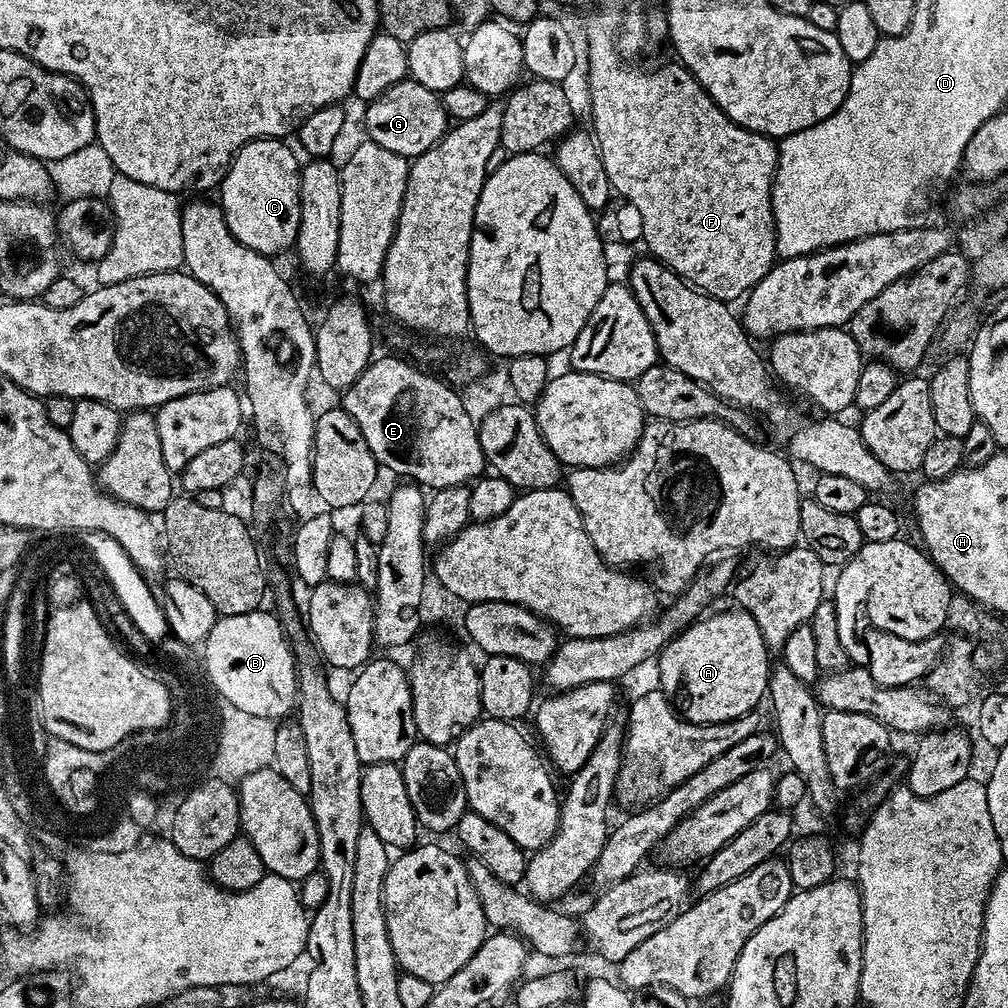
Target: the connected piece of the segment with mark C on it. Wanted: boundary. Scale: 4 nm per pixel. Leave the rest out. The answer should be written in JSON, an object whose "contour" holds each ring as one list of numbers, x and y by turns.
{"contour":[[280,138,252,140,245,144,232,158,223,180,218,185,218,203,224,210,224,217,238,242,250,246,250,250,258,250,264,256,275,257,275,252,284,252,293,247,298,234,300,221,300,169,301,161,296,161,297,153,284,145]]}

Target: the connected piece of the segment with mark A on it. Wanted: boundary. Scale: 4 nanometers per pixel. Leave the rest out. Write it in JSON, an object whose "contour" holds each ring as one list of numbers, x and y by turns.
{"contour":[[743,610,705,615,660,651,659,691,691,724,721,724,759,709,768,691,770,653,758,622]]}

